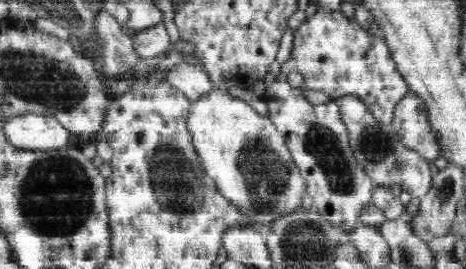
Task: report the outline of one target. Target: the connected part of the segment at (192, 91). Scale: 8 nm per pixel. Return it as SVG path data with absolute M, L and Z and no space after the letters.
M182 63L167 70L164 82L185 94L190 104L216 88L201 66L189 63Z

